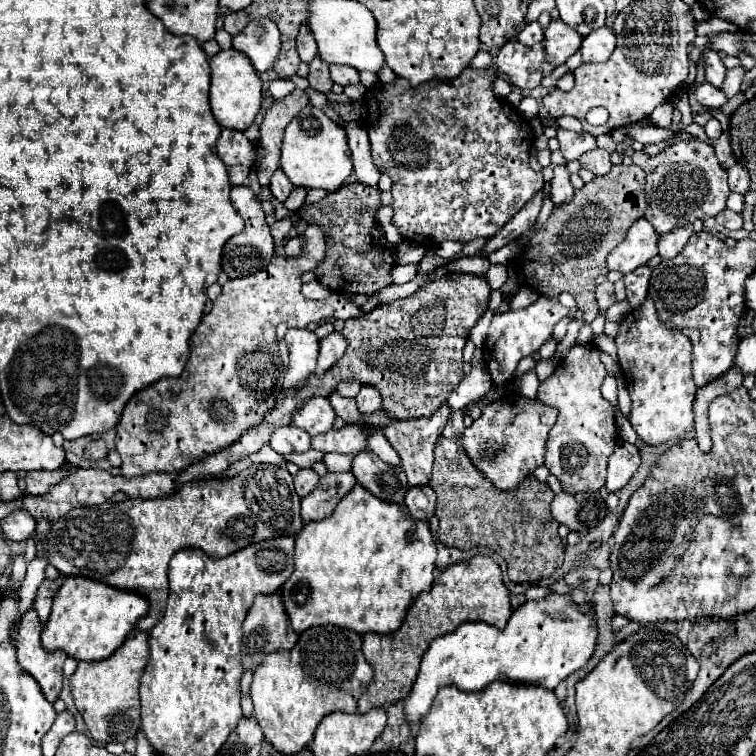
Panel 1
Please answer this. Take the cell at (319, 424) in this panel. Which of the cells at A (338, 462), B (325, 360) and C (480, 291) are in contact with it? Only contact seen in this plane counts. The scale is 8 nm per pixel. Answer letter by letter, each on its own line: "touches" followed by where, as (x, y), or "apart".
A: apart
B: apart
C: touches (305, 402)

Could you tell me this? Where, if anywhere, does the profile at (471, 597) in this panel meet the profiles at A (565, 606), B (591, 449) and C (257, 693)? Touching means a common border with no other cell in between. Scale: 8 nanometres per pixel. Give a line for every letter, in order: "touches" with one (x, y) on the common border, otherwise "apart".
A: touches (446, 634)
B: apart
C: touches (372, 672)

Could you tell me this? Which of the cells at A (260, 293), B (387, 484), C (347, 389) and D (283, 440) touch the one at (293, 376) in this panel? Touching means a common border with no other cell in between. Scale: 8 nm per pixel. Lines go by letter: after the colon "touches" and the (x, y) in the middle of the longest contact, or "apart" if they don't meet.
A: touches (295, 327)
B: apart
C: apart
D: apart

